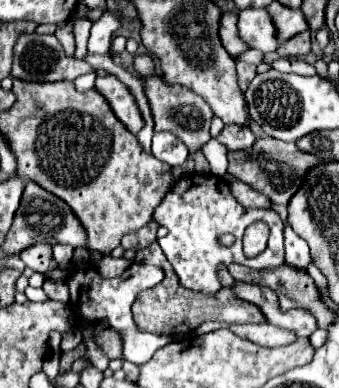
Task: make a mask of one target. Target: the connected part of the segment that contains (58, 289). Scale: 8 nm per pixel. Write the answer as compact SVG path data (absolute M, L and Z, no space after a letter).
M44 280L42 284L42 290L46 292L46 296L50 300L58 300L62 304L68 304L70 296L68 296L68 286L60 280L60 282L52 282L52 280Z

